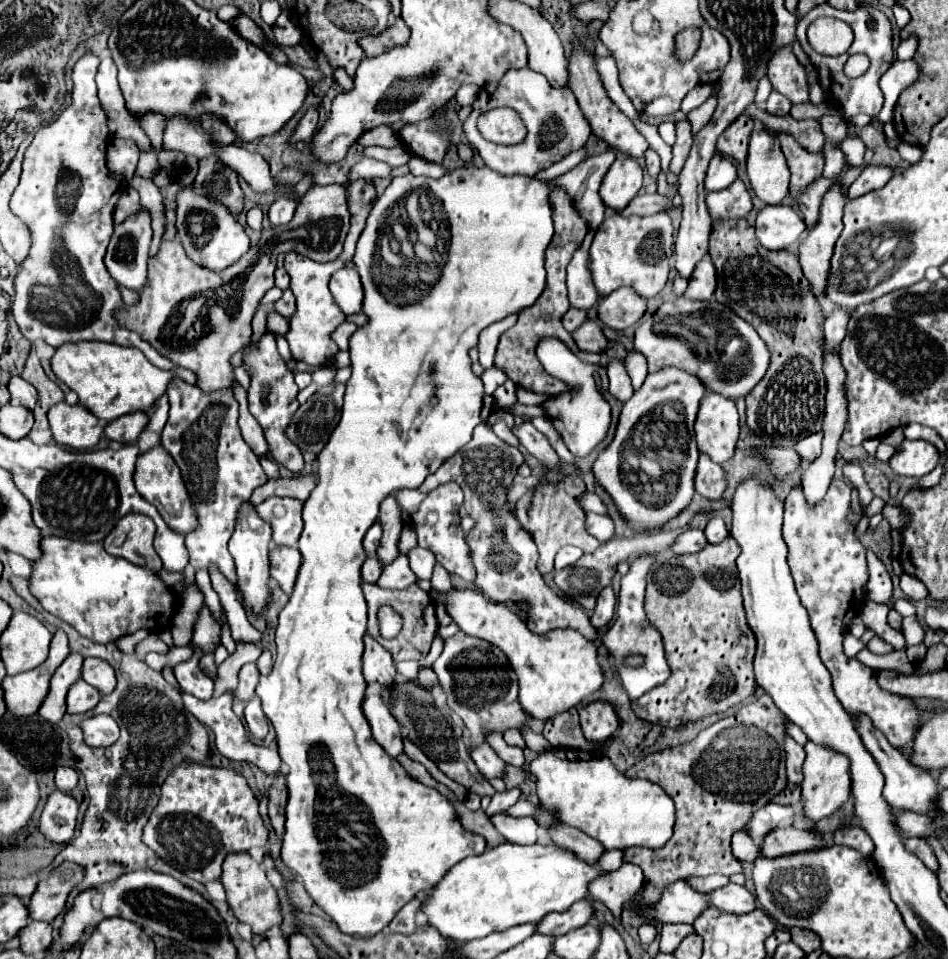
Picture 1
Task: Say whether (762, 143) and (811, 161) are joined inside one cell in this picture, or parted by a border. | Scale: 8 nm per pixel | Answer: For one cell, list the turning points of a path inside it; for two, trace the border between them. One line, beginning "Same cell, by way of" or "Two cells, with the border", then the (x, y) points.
Two cells, with the border (758, 127), (776, 136), (780, 142), (781, 150), (785, 155), (790, 170), (789, 198)

